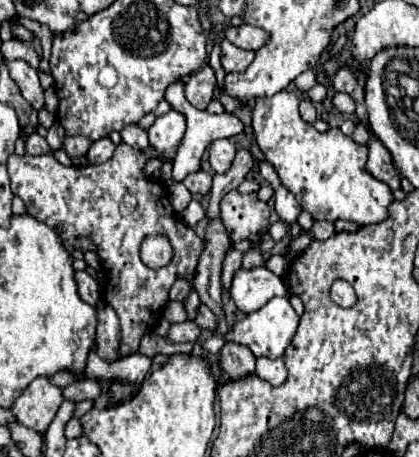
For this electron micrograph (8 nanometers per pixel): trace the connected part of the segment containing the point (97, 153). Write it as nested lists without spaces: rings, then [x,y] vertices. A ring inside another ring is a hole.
[[[105,136],[91,142],[91,148],[85,158],[89,164],[103,164],[105,160],[109,160],[109,156],[113,156],[113,150],[115,150],[115,144]]]

